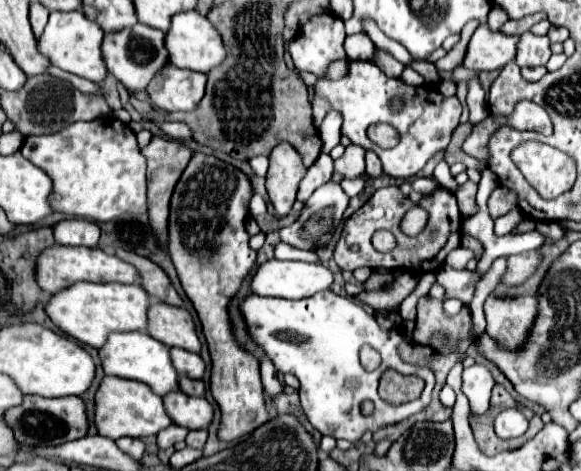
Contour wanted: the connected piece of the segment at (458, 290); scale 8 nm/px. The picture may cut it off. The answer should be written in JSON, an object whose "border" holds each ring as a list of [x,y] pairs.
{"border":[[[441,265],[437,269],[437,279],[441,285],[445,285],[447,289],[447,299],[461,299],[463,303],[471,303],[473,301],[473,293],[477,283],[483,279],[485,275],[477,273],[477,271],[457,271],[451,269],[449,265]]]}

